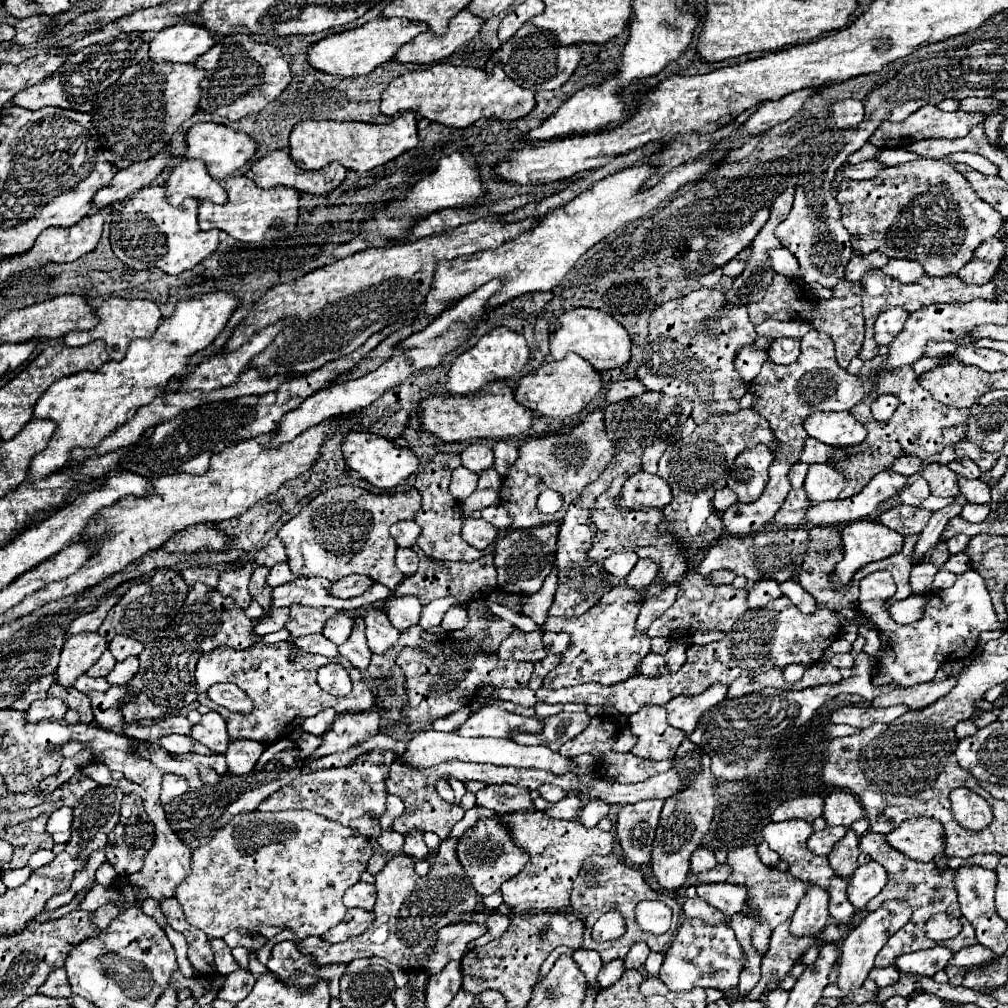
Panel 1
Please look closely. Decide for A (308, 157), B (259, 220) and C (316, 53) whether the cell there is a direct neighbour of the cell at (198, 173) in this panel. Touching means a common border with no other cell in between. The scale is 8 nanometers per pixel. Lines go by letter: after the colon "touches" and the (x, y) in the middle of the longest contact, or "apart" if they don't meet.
A: apart
B: touches (218, 203)
C: apart

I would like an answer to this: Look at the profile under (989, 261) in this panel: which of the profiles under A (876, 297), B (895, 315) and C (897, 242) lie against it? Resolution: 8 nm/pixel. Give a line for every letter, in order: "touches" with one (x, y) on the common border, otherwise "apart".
A: touches (971, 283)
B: apart
C: touches (975, 249)

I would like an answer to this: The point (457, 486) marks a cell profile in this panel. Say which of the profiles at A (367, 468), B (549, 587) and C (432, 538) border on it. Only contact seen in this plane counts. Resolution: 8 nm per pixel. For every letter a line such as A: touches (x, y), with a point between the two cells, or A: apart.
A: apart
B: apart
C: touches (449, 485)

